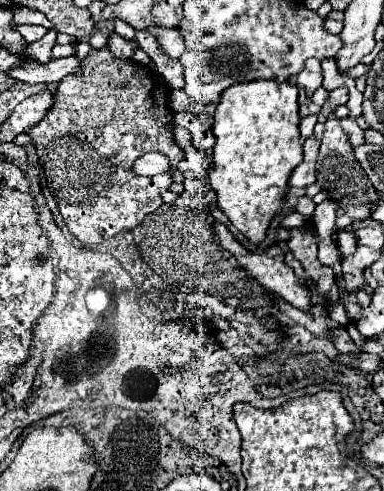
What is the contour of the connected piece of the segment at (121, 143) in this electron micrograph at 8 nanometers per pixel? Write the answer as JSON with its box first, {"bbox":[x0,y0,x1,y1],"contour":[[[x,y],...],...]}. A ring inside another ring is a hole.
{"bbox":[26,48,182,244],"contour":[[[102,48],[102,50],[92,50],[84,60],[82,60],[82,74],[70,74],[66,76],[60,84],[58,84],[58,92],[54,96],[54,108],[46,114],[46,118],[42,118],[36,126],[28,128],[26,132],[32,136],[32,142],[36,144],[36,152],[38,152],[38,158],[40,158],[40,166],[46,168],[46,172],[52,174],[52,180],[54,180],[54,200],[58,200],[58,208],[62,212],[62,218],[66,222],[66,226],[70,228],[70,232],[82,242],[82,244],[100,244],[112,236],[116,236],[118,232],[124,232],[124,230],[132,230],[144,216],[136,216],[134,214],[134,204],[140,204],[140,206],[162,206],[164,200],[162,200],[162,192],[166,192],[172,184],[172,174],[166,172],[166,174],[156,174],[156,176],[150,176],[150,178],[142,178],[138,176],[132,166],[134,166],[134,160],[142,154],[148,154],[148,152],[160,152],[164,156],[168,156],[170,160],[170,166],[174,168],[180,160],[182,160],[182,150],[178,148],[176,140],[174,140],[174,128],[176,128],[176,122],[174,122],[174,112],[170,110],[168,106],[168,86],[164,84],[162,78],[156,76],[154,70],[146,68],[146,66],[136,66],[132,60],[120,60],[116,58],[108,48]]]}

